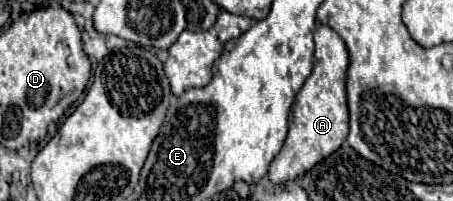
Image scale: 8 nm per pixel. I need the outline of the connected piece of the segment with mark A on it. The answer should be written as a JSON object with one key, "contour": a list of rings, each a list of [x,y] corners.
{"contour":[[[320,25],[314,31],[314,67],[304,87],[294,99],[290,113],[290,129],[284,141],[282,151],[274,157],[268,177],[272,183],[290,183],[304,177],[320,161],[340,149],[348,135],[348,105],[346,105],[346,69],[348,69],[348,51],[344,41],[328,25]]]}

